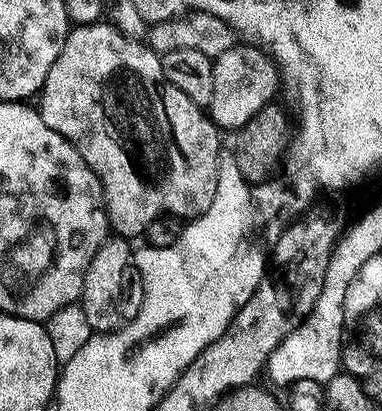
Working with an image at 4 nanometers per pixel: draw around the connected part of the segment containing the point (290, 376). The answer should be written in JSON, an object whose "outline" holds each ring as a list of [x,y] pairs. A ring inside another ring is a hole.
{"outline":[[[341,280],[341,284],[333,284],[333,288],[324,284],[324,292],[320,295],[315,310],[301,324],[299,330],[292,332],[278,346],[269,360],[267,374],[271,376],[275,385],[290,388],[299,381],[315,381],[327,385],[333,378],[340,375],[341,356],[345,345],[343,328],[347,326],[346,298],[350,288],[351,284],[345,284],[345,280]]]}

